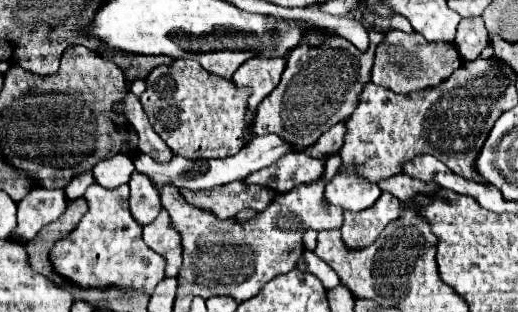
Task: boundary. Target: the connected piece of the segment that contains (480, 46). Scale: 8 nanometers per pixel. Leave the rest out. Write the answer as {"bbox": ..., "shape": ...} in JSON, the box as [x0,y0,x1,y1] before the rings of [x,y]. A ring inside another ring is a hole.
{"bbox":[454,16,490,62],"shape":[[[480,16],[478,18],[462,18],[456,38],[454,38],[454,46],[458,48],[460,56],[466,62],[476,60],[482,54],[482,50],[488,46],[488,42],[490,42],[488,32],[486,32],[484,20]]]}

